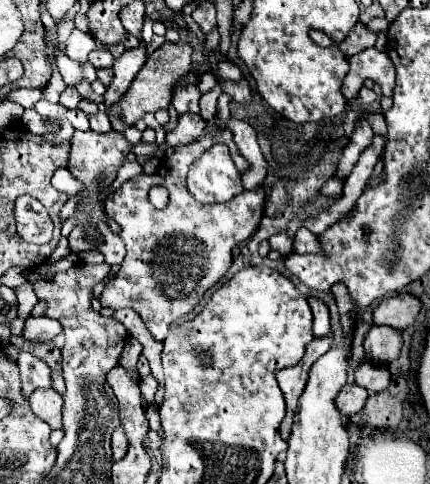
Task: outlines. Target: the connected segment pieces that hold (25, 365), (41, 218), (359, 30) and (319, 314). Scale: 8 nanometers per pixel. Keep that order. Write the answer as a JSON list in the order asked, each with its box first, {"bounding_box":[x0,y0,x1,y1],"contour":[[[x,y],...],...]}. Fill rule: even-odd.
[{"bounding_box":[17,352,51,396],"contour":[[[19,352],[17,366],[21,370],[23,394],[29,396],[35,388],[51,388],[51,368],[29,352]]]},{"bounding_box":[15,196,53,244],"contour":[[[21,196],[15,204],[17,234],[31,244],[47,244],[53,234],[53,222],[45,206],[32,196]]]},{"bounding_box":[339,22,377,58],"contour":[[[357,22],[355,30],[339,44],[339,50],[345,54],[345,58],[351,58],[365,48],[373,48],[375,40],[377,40],[377,34],[369,32],[361,22]]]},{"bounding_box":[307,296,331,338],"contour":[[[307,296],[307,302],[309,302],[311,312],[313,312],[313,334],[317,338],[323,338],[323,334],[331,330],[331,326],[329,326],[329,308],[327,308],[325,300],[319,298],[319,296]]]}]

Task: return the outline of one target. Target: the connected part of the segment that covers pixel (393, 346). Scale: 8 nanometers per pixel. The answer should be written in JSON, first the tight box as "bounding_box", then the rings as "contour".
{"bounding_box":[363,326,401,364],"contour":[[[371,326],[363,340],[367,360],[379,364],[389,364],[395,360],[401,352],[401,344],[401,334],[387,326]]]}

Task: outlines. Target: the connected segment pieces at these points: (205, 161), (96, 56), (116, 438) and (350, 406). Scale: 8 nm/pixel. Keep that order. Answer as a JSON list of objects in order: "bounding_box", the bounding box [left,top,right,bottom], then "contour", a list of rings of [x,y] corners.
[{"bounding_box":[187,144,243,204],"contour":[[[225,144],[211,146],[199,160],[191,164],[187,188],[195,200],[203,204],[229,202],[243,192],[241,174],[233,164]]]},{"bounding_box":[89,48,113,68],"contour":[[[95,48],[95,50],[89,54],[89,62],[91,62],[95,68],[111,68],[113,56],[111,56],[111,52],[105,50],[105,48]]]},{"bounding_box":[111,430,129,462],"contour":[[[113,430],[113,442],[111,442],[111,448],[113,448],[113,462],[117,462],[119,458],[123,458],[125,450],[127,450],[129,442],[127,442],[127,436],[123,434],[123,430]]]},{"bounding_box":[335,384,367,416],"contour":[[[345,384],[341,388],[341,392],[337,394],[335,398],[335,408],[343,414],[343,416],[353,416],[357,414],[363,406],[365,406],[365,400],[367,400],[367,390],[363,390],[361,386],[357,384]]]}]

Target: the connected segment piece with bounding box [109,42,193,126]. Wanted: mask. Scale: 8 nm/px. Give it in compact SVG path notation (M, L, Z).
M165 42L163 46L159 46L147 60L147 64L143 66L143 70L139 70L139 74L135 76L135 80L131 82L131 88L123 94L123 98L111 106L109 110L109 118L113 126L127 126L127 124L135 124L139 122L145 114L149 112L157 112L157 110L167 110L171 104L171 86L175 86L175 82L181 82L183 76L191 70L191 54L193 48L187 42Z

